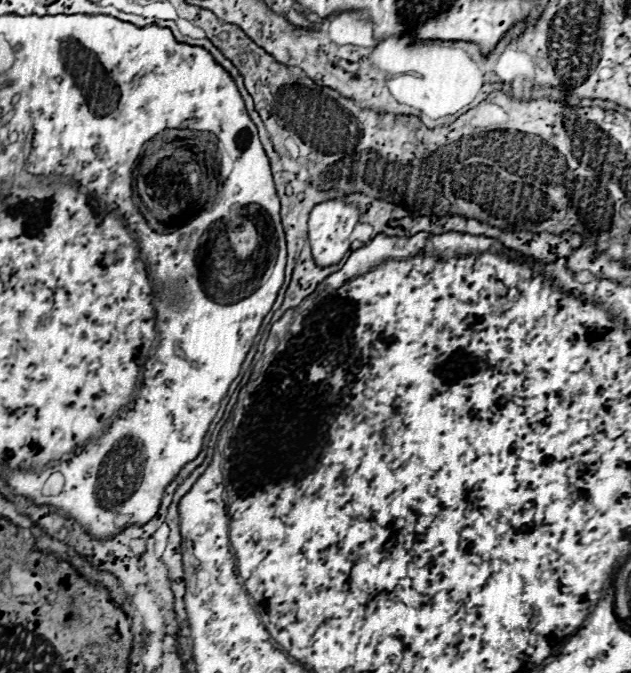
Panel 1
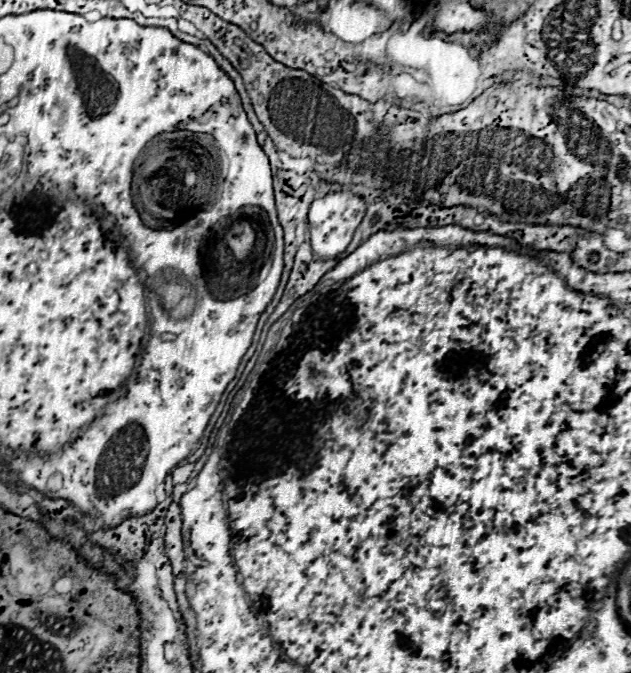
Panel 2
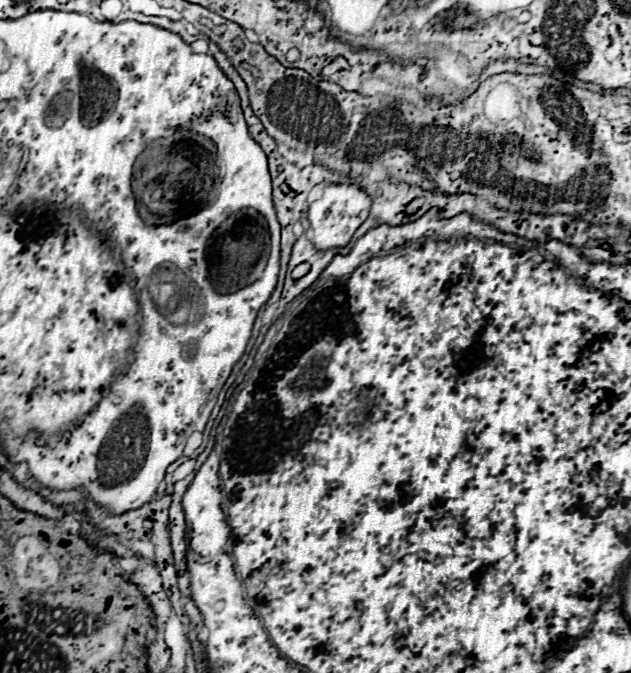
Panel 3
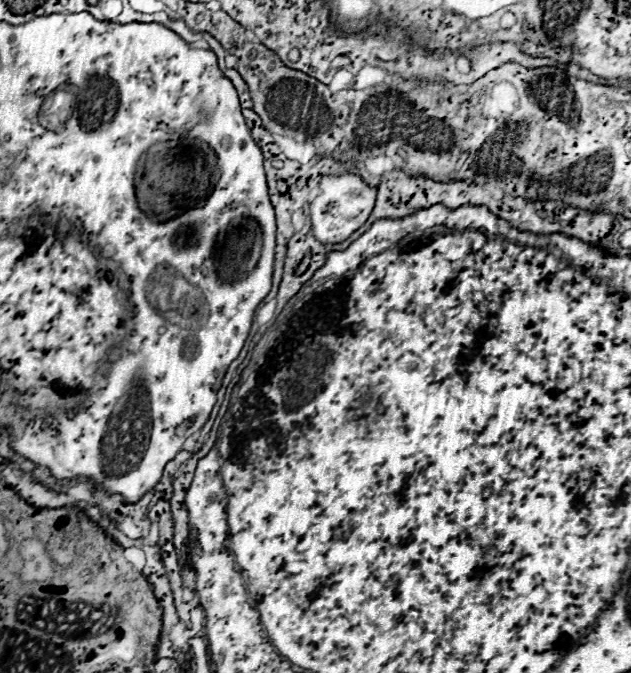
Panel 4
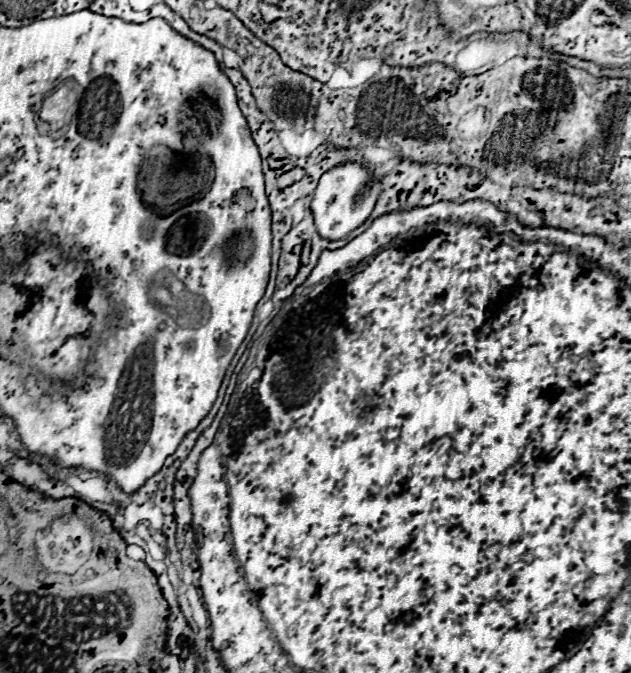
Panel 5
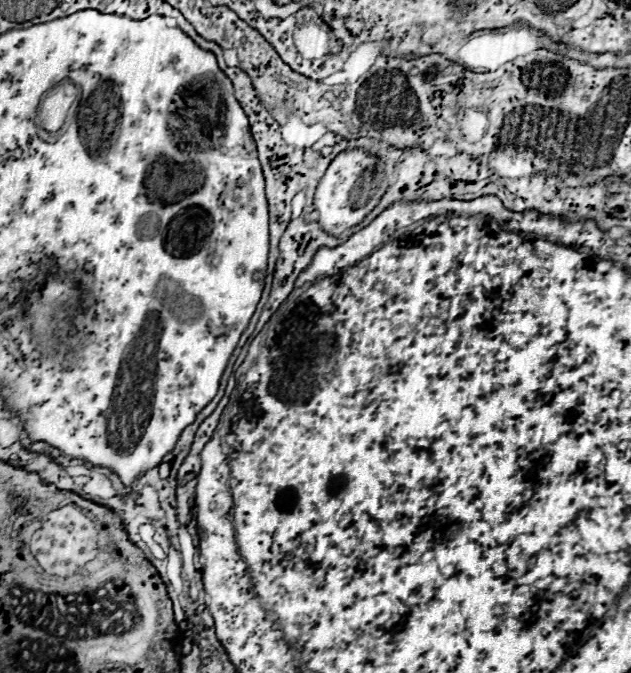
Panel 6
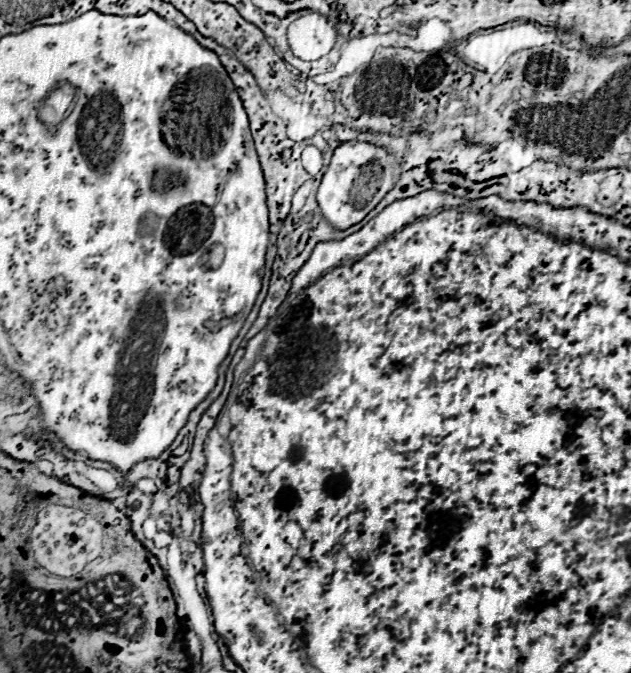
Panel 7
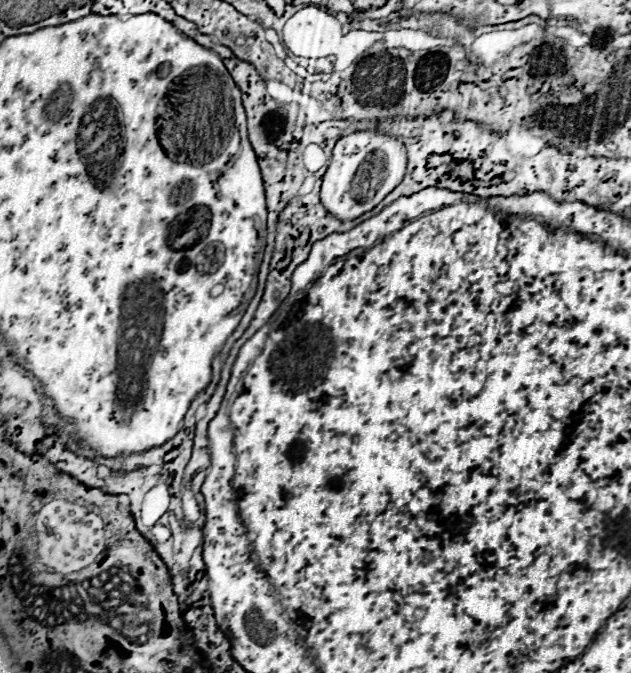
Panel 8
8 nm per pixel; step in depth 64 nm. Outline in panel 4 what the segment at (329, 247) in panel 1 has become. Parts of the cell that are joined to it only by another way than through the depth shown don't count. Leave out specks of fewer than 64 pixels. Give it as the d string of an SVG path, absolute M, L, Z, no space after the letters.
M358 174L324 176L320 182L320 190L322 194L310 204L312 232L316 240L320 240L320 244L340 244L368 220L376 202L376 190L362 184Z

